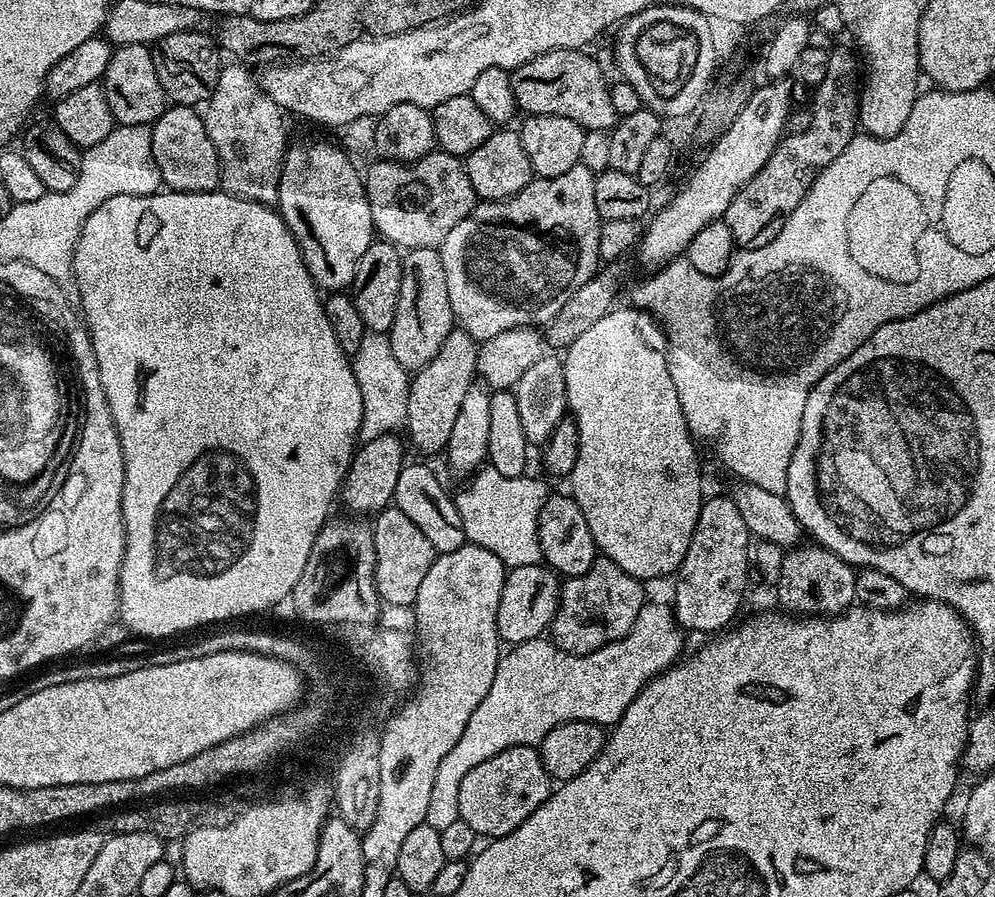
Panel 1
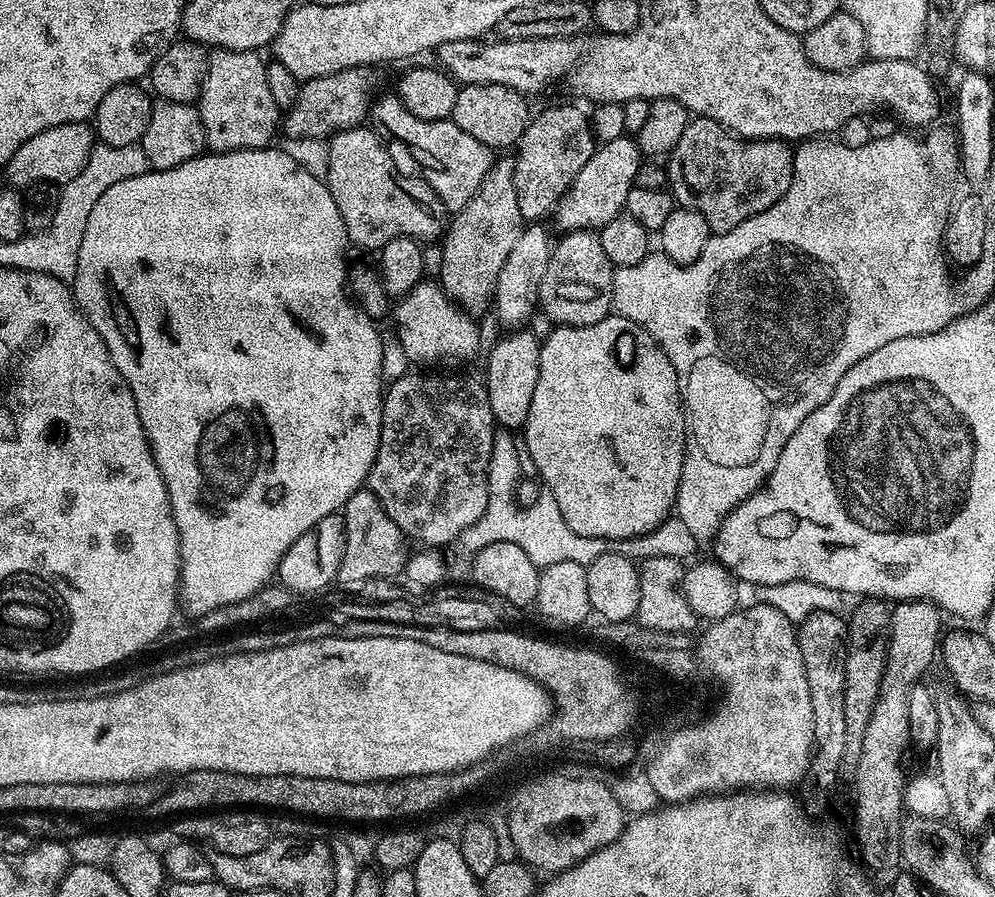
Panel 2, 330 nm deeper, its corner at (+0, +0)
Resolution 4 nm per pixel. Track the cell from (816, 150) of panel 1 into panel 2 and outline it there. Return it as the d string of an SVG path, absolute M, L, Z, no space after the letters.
M705 116L689 119L686 130L682 130L682 138L678 138L678 146L667 157L668 182L675 203L682 208L698 210L702 218L710 226L713 234L734 230L742 222L754 218L754 214L762 214L774 206L790 190L790 182L794 174L793 145L786 140L746 140L735 135Z

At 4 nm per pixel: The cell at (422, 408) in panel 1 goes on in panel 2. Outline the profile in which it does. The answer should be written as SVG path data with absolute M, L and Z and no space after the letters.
M497 159L478 194L451 217L442 237L442 270L438 283L452 303L473 318L480 318L487 308L489 311L496 294L498 274L526 227L522 210L518 210L518 190L514 190L515 165L515 159Z

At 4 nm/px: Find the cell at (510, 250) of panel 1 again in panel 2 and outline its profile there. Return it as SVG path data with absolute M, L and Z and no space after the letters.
M625 134L614 138L614 142L606 142L597 147L596 152L578 170L578 178L568 188L566 195L554 209L556 224L565 233L599 230L606 222L624 212L626 194L636 183L636 175L642 163L640 147L631 135Z

